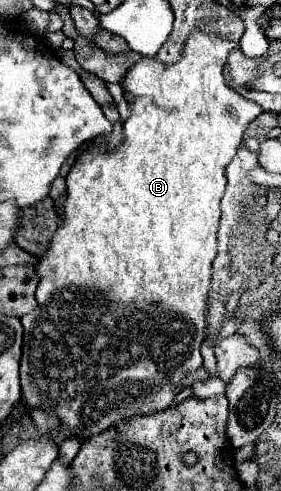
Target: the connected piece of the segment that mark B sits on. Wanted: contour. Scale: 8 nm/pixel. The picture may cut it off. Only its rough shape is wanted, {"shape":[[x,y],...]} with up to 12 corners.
{"shape":[[198,29],[128,71],[36,267],[20,387],[88,441],[202,367],[264,111]]}

